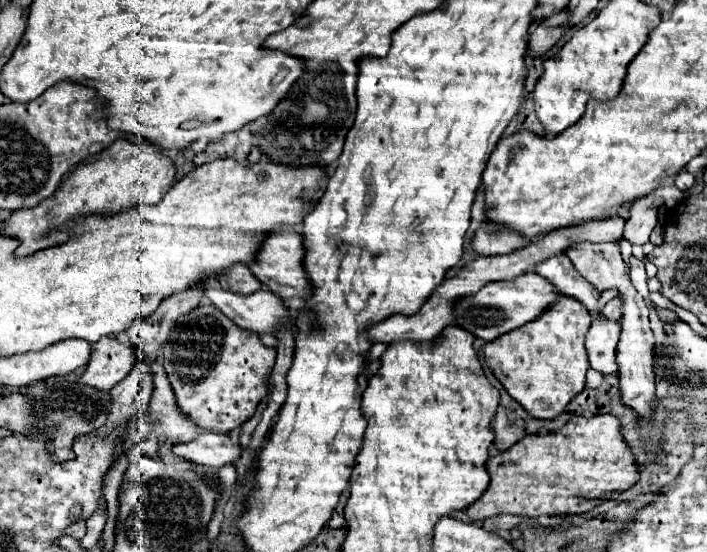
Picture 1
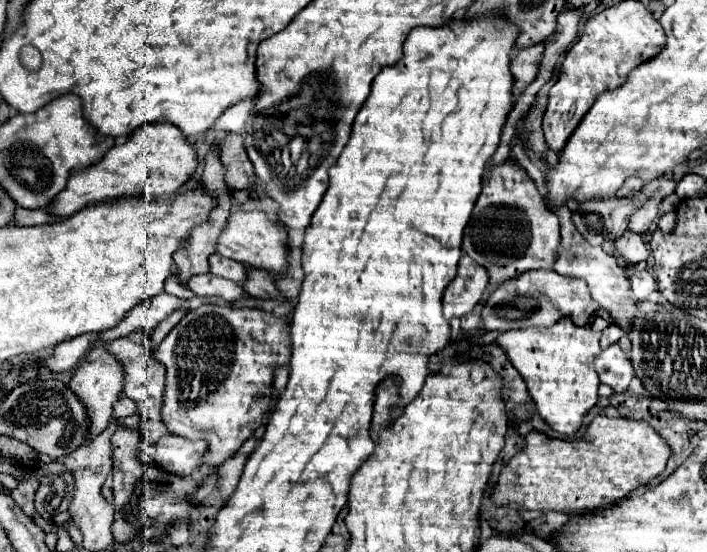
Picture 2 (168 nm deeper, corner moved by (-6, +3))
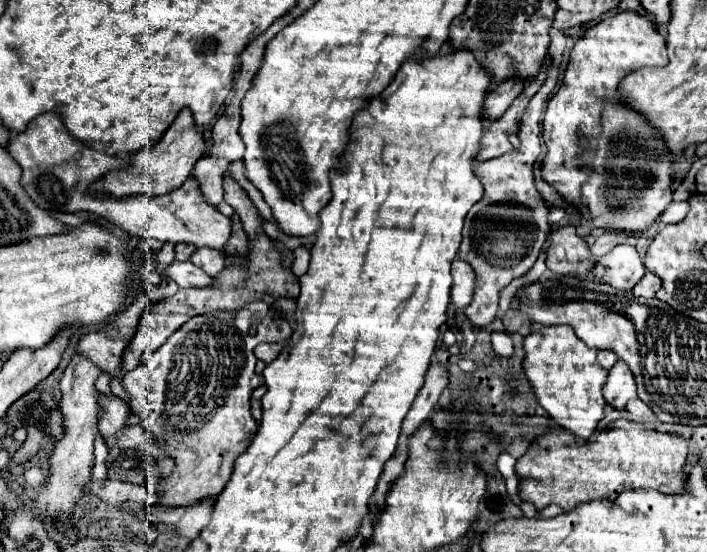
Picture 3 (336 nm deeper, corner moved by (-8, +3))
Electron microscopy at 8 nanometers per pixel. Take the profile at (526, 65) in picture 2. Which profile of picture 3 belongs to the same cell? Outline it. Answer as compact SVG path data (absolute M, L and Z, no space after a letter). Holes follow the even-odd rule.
M507 79L505 83L497 83L483 101L483 119L497 121L509 109L509 105L521 95L523 83L519 79Z

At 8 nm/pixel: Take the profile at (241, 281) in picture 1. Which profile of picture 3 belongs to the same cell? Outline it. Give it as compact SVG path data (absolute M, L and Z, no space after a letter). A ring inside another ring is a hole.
M199 247L189 261L193 265L197 265L199 269L203 269L207 275L217 275L223 269L223 253L217 249L209 249L209 247Z

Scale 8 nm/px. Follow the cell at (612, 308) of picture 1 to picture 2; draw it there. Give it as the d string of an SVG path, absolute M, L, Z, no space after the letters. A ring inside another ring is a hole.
M609 325L609 327L603 329L603 335L601 335L601 347L607 347L607 345L619 341L621 337L623 337L621 329L619 329L617 325Z

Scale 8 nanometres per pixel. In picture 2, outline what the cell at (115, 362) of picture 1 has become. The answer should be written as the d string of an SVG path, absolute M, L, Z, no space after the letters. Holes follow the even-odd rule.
M95 343L91 353L77 367L77 371L69 383L69 387L75 389L75 393L79 393L79 397L83 397L83 401L87 401L87 407L91 409L91 435L101 433L107 427L109 417L113 413L113 403L123 393L123 383L125 383L125 379L123 379L121 361L115 355L111 355L103 343Z

